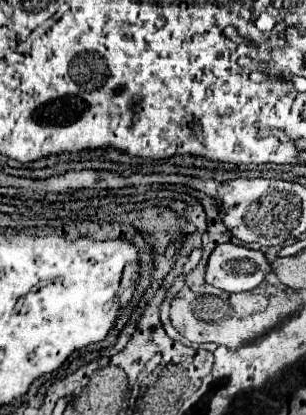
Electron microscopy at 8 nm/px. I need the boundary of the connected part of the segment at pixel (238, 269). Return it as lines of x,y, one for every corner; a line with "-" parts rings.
223,243
209,257
205,279
223,291
251,291
271,273
271,263
263,251

